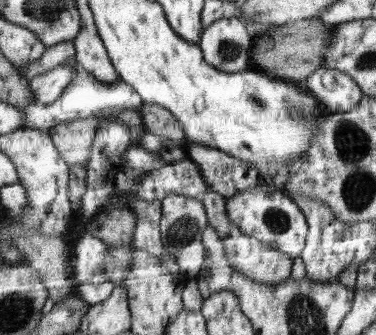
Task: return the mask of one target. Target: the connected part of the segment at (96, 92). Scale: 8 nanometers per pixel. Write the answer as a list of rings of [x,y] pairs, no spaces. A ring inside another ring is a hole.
[[[84,68],[80,69],[73,81],[68,85],[64,94],[52,104],[43,105],[40,103],[27,104],[26,106],[16,106],[25,112],[25,123],[20,129],[38,129],[47,131],[53,126],[64,121],[73,121],[74,119],[84,119],[96,117],[110,110],[123,111],[128,108],[136,108],[144,104],[141,95],[134,90],[127,82],[118,77],[114,82],[105,83],[99,81],[93,74],[90,74]]]

